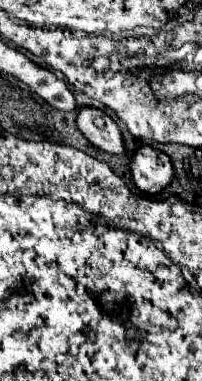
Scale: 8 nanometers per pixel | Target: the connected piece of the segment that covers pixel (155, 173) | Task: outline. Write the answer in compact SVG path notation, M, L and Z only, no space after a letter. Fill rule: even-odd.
M140 145L134 151L128 169L136 189L150 195L160 193L174 179L170 157L150 145Z

